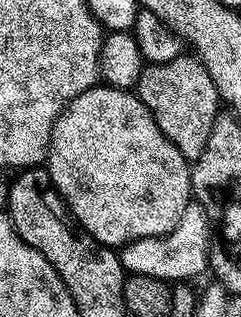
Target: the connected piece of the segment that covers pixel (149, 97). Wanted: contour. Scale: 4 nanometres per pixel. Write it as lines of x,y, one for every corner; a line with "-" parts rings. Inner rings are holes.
181,53
174,61
145,66
134,91
146,109
150,109
158,129
162,129
184,159
195,161
202,157
202,149
206,149
206,140
210,138
210,129
216,116
221,114
222,100
210,73
206,73
199,59

